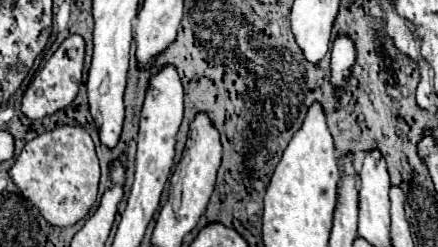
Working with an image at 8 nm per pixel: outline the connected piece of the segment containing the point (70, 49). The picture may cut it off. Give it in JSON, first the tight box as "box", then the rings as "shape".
{"box":[21,34,85,120],"shape":[[[79,34],[69,36],[59,48],[57,52],[45,62],[43,70],[35,76],[35,80],[29,84],[29,88],[23,94],[21,100],[21,110],[27,118],[31,120],[39,120],[43,116],[49,116],[65,106],[69,106],[77,92],[79,92],[79,84],[81,84],[81,72],[83,72],[83,56],[85,56],[85,42]]]}

